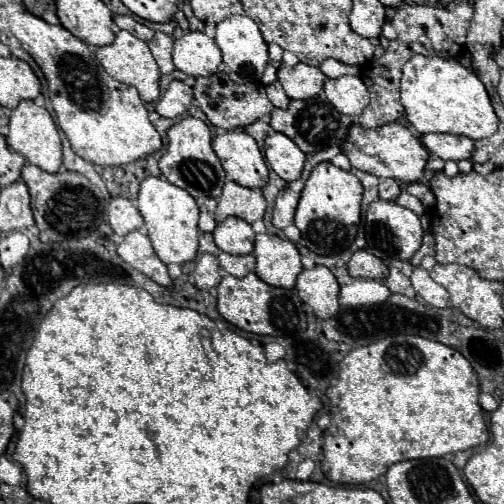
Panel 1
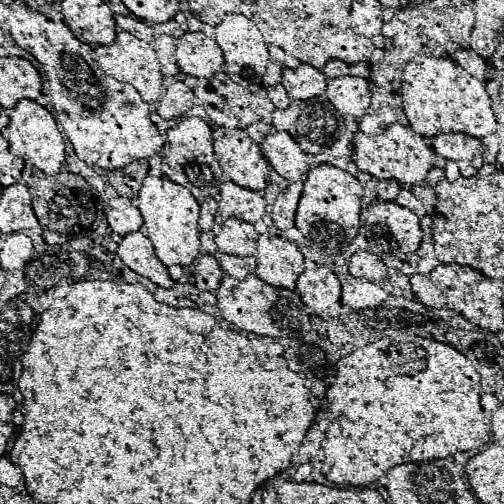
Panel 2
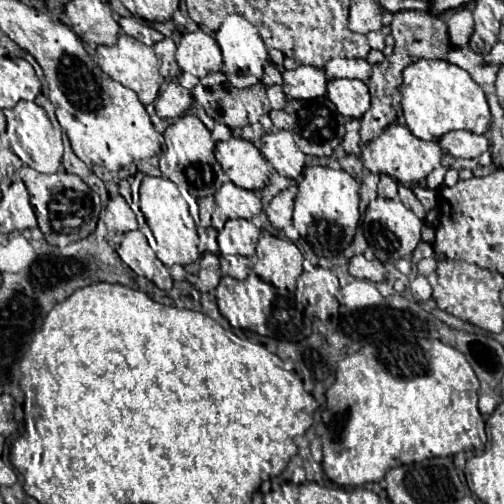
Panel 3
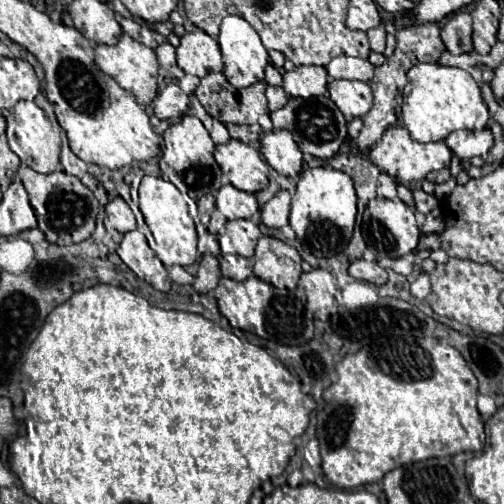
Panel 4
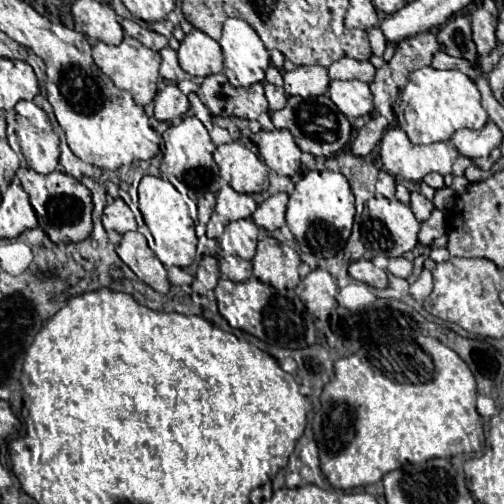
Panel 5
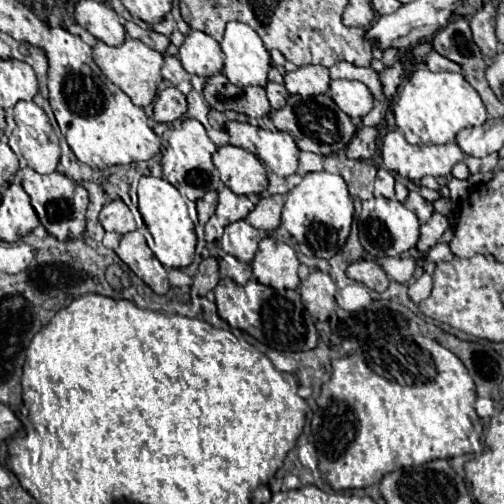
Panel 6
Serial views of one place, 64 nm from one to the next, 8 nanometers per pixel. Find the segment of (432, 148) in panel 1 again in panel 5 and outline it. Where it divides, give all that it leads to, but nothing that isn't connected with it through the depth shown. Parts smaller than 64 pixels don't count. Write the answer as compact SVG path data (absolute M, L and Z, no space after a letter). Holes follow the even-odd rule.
M486 122L482 130L470 130L470 128L458 130L452 136L452 142L462 156L480 158L480 156L488 156L494 148L500 146L502 132L500 128L496 128L496 124Z

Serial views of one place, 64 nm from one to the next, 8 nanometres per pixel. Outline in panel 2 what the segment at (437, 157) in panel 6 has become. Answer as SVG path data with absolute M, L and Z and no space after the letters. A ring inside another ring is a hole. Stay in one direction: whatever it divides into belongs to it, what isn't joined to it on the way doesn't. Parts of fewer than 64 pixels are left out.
M388 124L388 128L382 128L380 132L372 136L362 136L360 132L354 134L352 138L354 144L354 162L362 172L368 172L376 178L394 178L404 186L414 186L420 184L430 168L436 164L436 150L432 148L432 142L428 138L422 138L414 134L414 130L406 124Z

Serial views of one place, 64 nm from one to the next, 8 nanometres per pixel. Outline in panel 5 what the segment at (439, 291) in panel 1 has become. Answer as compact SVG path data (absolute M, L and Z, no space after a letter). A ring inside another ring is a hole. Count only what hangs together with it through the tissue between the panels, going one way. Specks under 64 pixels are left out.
M422 270L420 278L410 286L410 294L414 300L422 302L424 298L428 298L432 292L432 274L428 270Z

